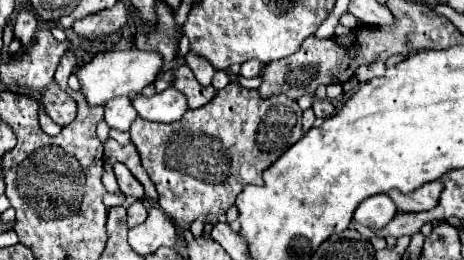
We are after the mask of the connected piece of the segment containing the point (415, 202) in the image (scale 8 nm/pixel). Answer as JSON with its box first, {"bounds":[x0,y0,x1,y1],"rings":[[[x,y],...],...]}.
{"bounds":[388,180,444,212],"rings":[[[434,180],[434,182],[420,186],[418,190],[410,192],[410,194],[390,190],[388,196],[392,198],[392,202],[396,202],[400,212],[422,212],[422,210],[432,210],[438,204],[442,188],[444,188],[442,180]]]}

